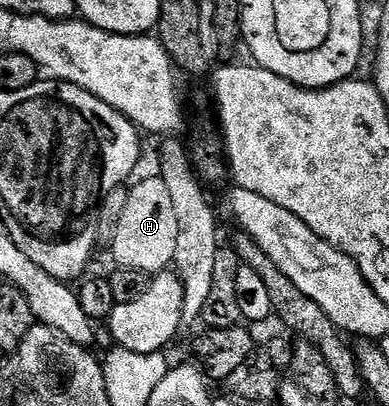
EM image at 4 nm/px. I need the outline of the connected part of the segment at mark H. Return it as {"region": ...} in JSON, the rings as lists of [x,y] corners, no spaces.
{"region":[[[154,177],[154,179],[140,180],[129,190],[128,205],[125,206],[124,213],[120,216],[112,240],[117,266],[147,273],[167,270],[174,262],[178,236],[176,208],[172,206],[168,185],[164,185],[161,177]]]}

